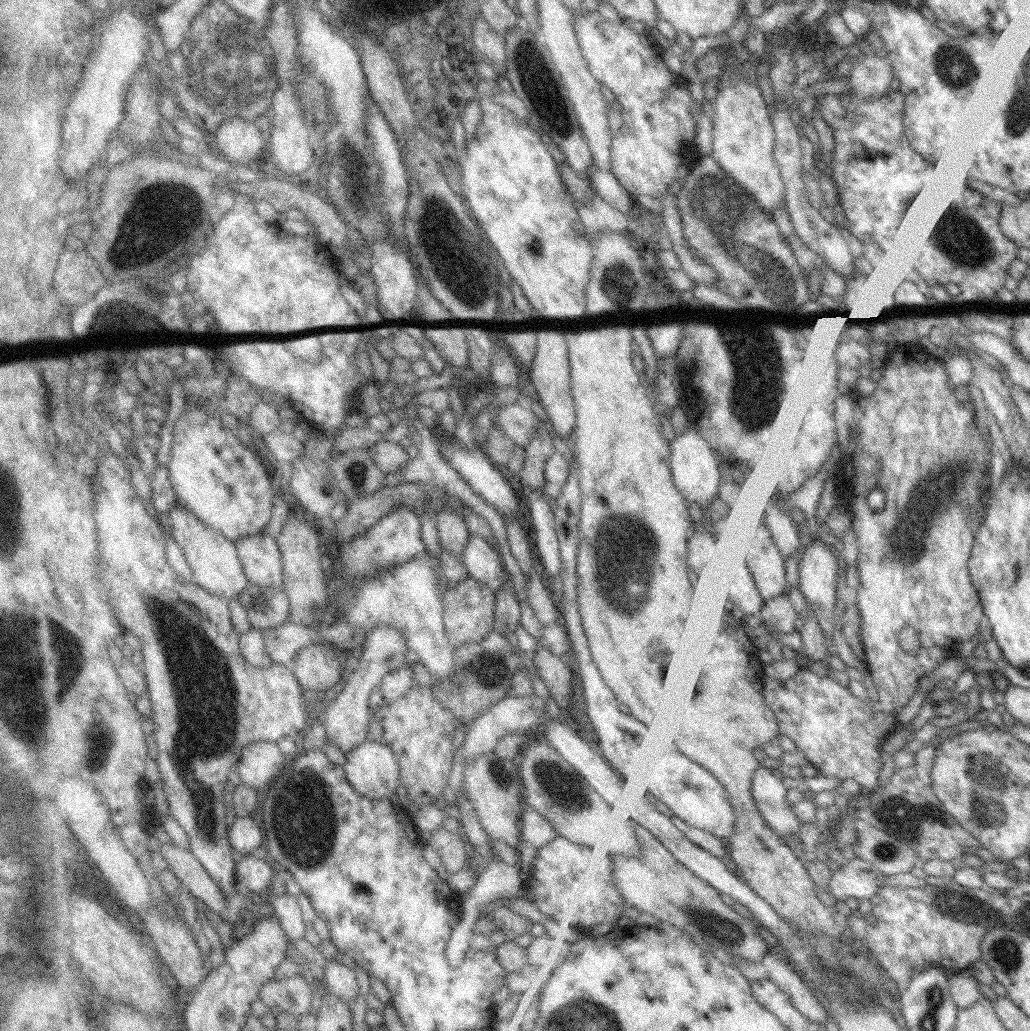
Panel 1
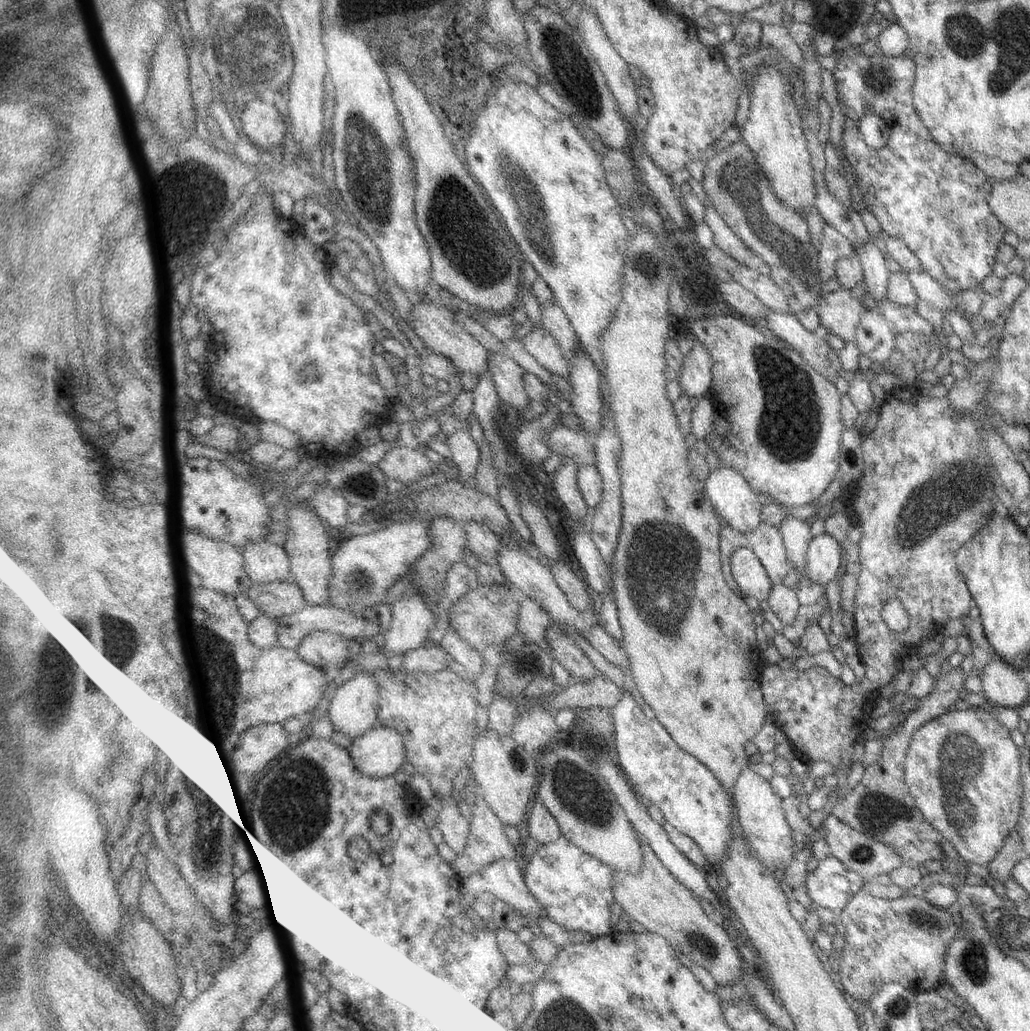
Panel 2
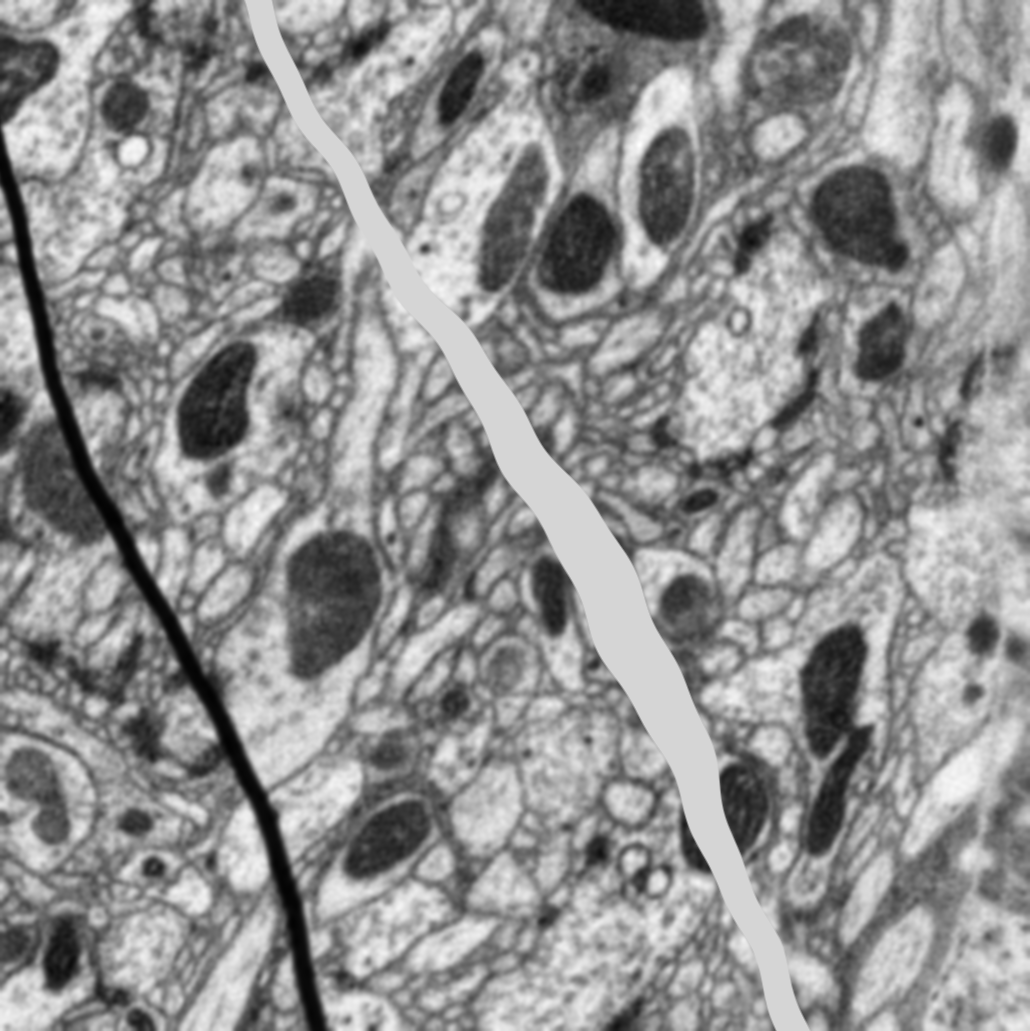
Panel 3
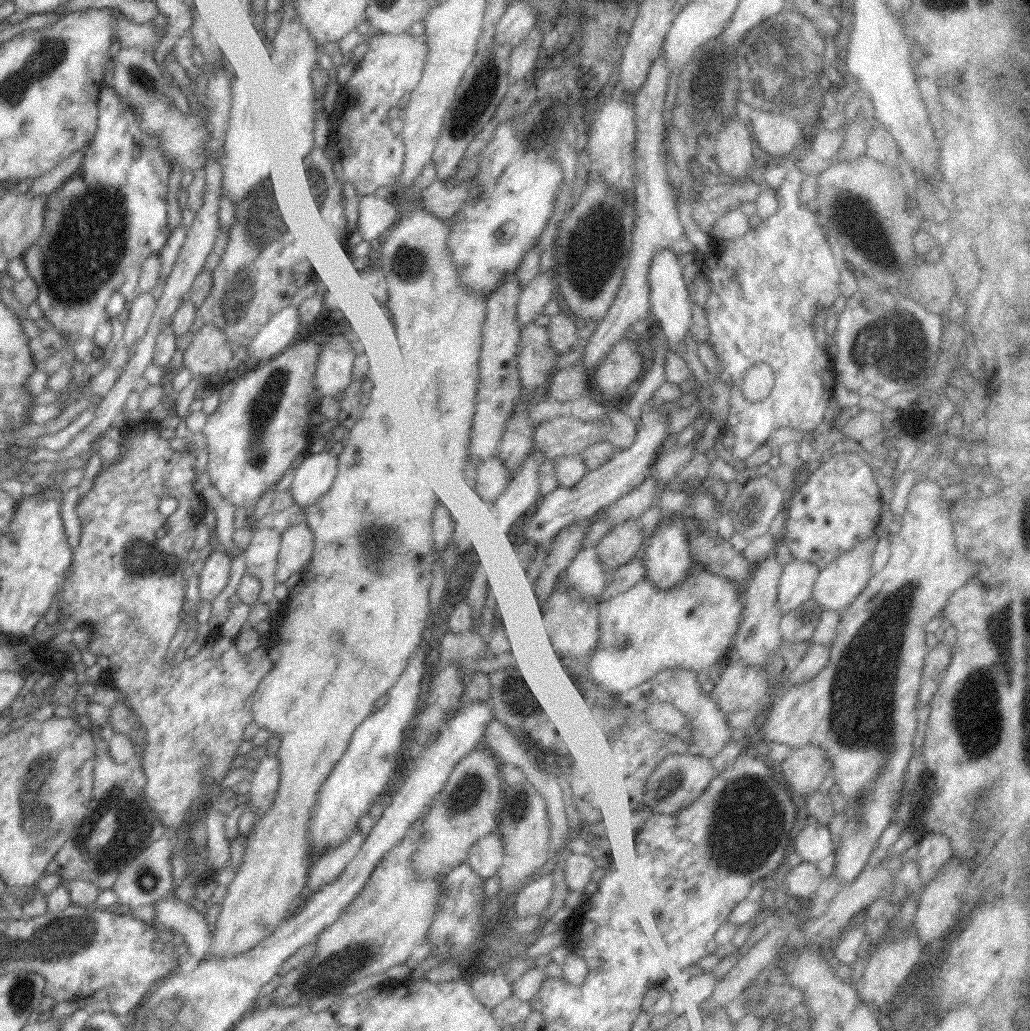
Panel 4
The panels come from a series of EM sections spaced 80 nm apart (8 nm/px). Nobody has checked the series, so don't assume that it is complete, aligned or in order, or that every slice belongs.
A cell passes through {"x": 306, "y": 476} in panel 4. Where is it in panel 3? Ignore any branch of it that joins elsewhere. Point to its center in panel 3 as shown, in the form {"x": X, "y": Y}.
{"x": 240, "y": 526}

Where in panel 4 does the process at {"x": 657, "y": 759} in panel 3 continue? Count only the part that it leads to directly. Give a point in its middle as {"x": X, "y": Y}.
{"x": 708, "y": 734}

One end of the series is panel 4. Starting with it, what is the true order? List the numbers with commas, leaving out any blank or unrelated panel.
4, 1, 2, 3

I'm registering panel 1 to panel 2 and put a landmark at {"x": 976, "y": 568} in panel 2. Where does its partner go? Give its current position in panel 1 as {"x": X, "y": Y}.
{"x": 988, "y": 581}

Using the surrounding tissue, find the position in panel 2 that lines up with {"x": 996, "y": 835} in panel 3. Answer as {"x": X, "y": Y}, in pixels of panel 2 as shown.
{"x": 15, "y": 893}

